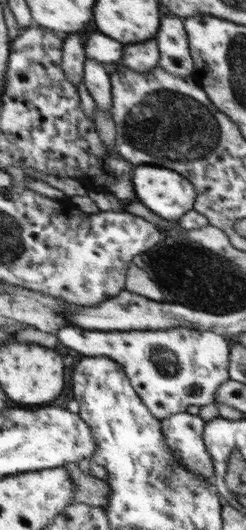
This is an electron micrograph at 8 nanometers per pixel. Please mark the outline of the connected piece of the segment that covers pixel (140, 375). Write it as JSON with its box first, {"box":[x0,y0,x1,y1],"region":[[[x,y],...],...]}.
{"box":[54,326,229,420],"region":[[[177,326],[159,330],[87,331],[61,327],[54,333],[58,341],[83,356],[103,355],[121,366],[134,392],[158,420],[187,411],[189,405],[215,402],[216,390],[227,377],[229,343],[221,334],[195,327]]]}

